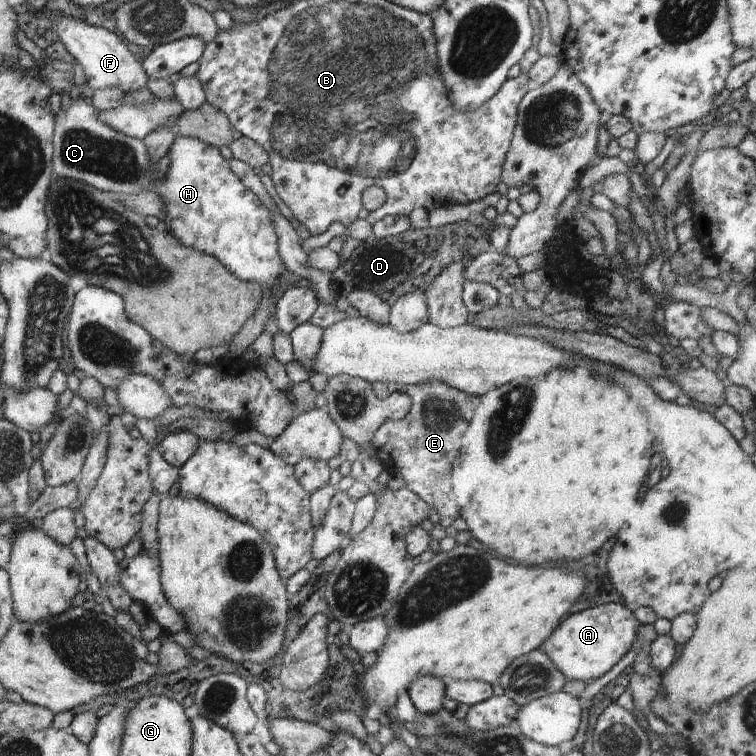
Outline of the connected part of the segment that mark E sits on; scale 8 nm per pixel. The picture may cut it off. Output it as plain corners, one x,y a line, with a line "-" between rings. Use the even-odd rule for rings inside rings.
376,381
371,383
371,387
380,400
406,394
411,403
405,417
387,420
378,428
373,440
373,458
378,459
392,476
397,474
404,476
407,488
438,510
440,525
445,529
452,526
460,516
456,496
450,486
453,462
459,455
462,435
469,427
470,419
475,415
481,401
480,397
445,385
431,388
427,384
417,386

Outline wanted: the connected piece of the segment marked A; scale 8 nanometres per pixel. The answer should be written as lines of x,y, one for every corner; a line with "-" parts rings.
620,602
584,609
561,622
540,648
569,680
594,681
614,668
624,654
636,647
641,624
634,610
634,606

